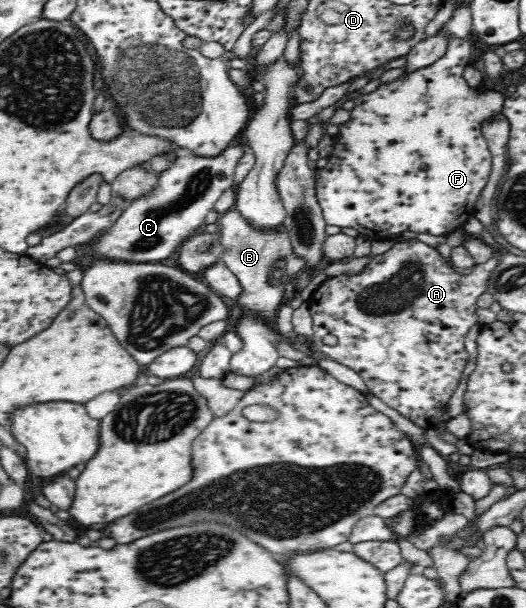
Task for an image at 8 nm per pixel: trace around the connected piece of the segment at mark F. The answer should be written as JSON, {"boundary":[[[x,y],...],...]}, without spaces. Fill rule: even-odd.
{"boundary":[[[451,38],[449,48],[443,58],[436,60],[429,66],[418,68],[408,73],[403,73],[395,80],[381,83],[377,90],[364,93],[354,100],[355,108],[351,110],[351,119],[344,125],[339,125],[339,133],[335,136],[334,148],[328,156],[329,162],[324,168],[317,168],[314,180],[315,196],[322,208],[322,216],[326,225],[337,226],[339,228],[352,228],[360,233],[361,236],[373,240],[388,240],[390,236],[403,235],[404,232],[414,232],[433,236],[447,237],[457,230],[464,227],[474,216],[479,196],[483,188],[487,186],[487,180],[492,172],[492,155],[488,142],[483,137],[482,127],[485,120],[499,115],[504,107],[506,95],[500,90],[483,91],[472,88],[465,79],[465,67],[472,62],[474,45],[465,40]]]}

